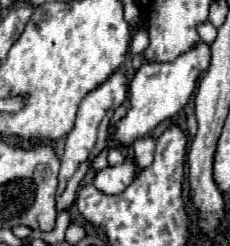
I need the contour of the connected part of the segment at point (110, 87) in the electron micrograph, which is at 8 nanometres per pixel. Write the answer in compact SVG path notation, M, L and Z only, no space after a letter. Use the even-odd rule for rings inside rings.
M118 69L114 71L102 85L98 85L94 91L90 91L80 107L78 107L78 115L76 115L76 123L72 127L72 131L66 135L66 147L64 147L64 155L62 155L62 167L60 167L60 175L58 175L58 191L56 191L56 209L64 211L74 203L76 191L82 183L82 179L88 173L88 165L92 161L92 157L96 157L104 147L106 147L106 139L108 139L108 123L112 119L112 113L122 105L122 101L126 99L126 75Z

